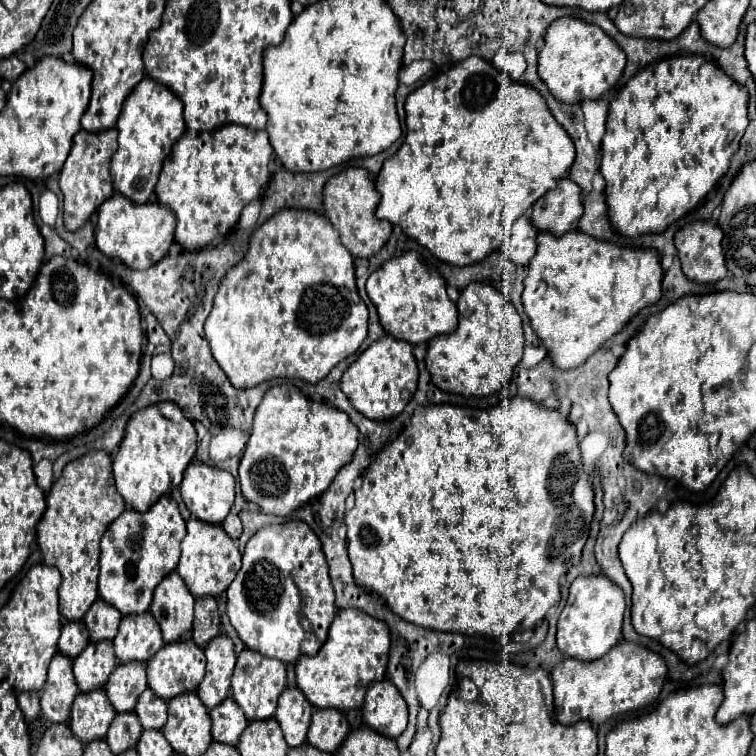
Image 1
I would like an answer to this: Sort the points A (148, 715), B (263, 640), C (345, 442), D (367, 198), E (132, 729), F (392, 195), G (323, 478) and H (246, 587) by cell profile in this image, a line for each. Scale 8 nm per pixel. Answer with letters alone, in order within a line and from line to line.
A
B H
C G
D
E
F

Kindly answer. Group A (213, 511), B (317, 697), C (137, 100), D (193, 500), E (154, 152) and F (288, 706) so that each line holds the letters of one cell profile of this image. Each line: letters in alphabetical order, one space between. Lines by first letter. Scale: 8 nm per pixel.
A D
B
C E
F

